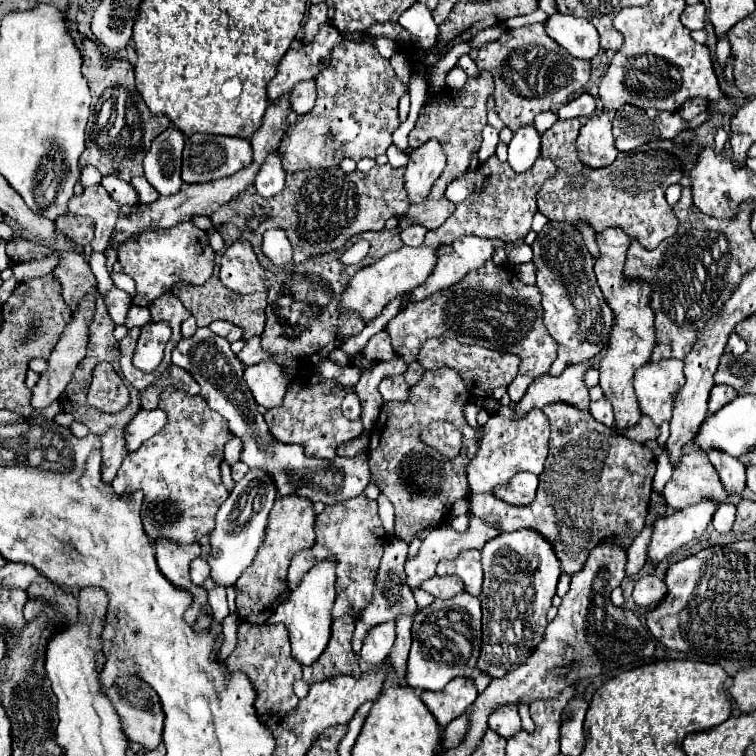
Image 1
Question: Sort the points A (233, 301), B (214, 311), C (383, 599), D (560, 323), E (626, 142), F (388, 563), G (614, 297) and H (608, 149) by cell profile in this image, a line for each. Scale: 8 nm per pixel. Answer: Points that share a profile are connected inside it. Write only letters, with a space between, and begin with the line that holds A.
A B
C F
D
E
G
H

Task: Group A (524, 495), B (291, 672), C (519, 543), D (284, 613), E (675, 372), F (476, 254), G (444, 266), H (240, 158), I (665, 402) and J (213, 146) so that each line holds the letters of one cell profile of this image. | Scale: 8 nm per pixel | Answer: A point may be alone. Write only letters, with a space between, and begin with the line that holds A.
A
B
C
D
E I
F G
H J

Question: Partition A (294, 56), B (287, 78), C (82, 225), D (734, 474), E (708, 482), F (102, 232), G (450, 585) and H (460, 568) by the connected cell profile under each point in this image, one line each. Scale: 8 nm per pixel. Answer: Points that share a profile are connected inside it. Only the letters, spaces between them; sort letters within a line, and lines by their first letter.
A B
C
D
E
F
G
H

